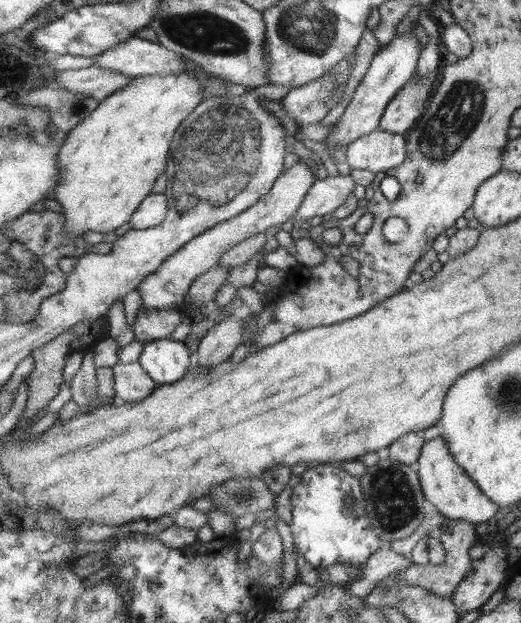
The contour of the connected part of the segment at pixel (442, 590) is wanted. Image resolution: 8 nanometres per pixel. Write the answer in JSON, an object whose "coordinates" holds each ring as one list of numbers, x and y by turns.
{"coordinates":[[446,519,443,527,441,526,437,533,439,533,439,539,445,548,445,563,443,565,429,564,423,568,418,564,410,564,403,571,400,571,395,580,400,581,399,585,406,583,406,585,423,587,438,597,451,600,459,583,465,577,469,567,471,567,472,561,469,556,469,549,473,545,477,532,474,532,473,524,467,523,467,521]]}

